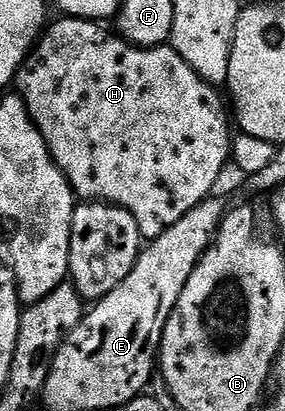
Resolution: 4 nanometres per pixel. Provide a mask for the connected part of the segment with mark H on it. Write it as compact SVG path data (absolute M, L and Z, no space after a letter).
M58 17L62 19L58 19L49 24L42 32L42 38L38 40L37 43L34 44L33 51L27 55L26 60L22 62L22 67L18 70L16 76L16 91L17 94L21 95L22 100L24 101L24 105L28 109L28 113L32 117L32 121L36 125L36 129L40 129L40 133L44 137L44 141L48 145L48 149L50 150L50 156L54 158L56 161L56 165L62 170L64 173L64 177L70 182L70 188L73 189L75 196L79 200L82 201L97 201L99 203L110 203L114 207L122 207L128 213L132 213L132 217L136 217L136 225L140 229L140 233L142 234L143 240L149 241L155 239L156 237L160 237L164 233L164 229L172 229L172 225L176 225L176 221L180 221L180 217L184 217L184 213L188 213L191 211L193 207L199 207L201 203L204 202L205 199L211 198L214 186L218 183L218 178L222 175L222 170L225 169L226 163L231 162L232 159L232 119L228 114L227 104L224 102L222 104L222 99L218 96L219 88L215 86L213 83L205 83L202 78L199 77L197 73L192 69L192 65L188 65L188 61L184 61L184 57L180 57L173 49L173 47L169 45L163 45L161 47L136 47L132 43L127 43L125 39L119 37L117 34L111 33L109 35L108 32L105 31L103 24L98 21L91 21L88 19L79 19L77 17Z

